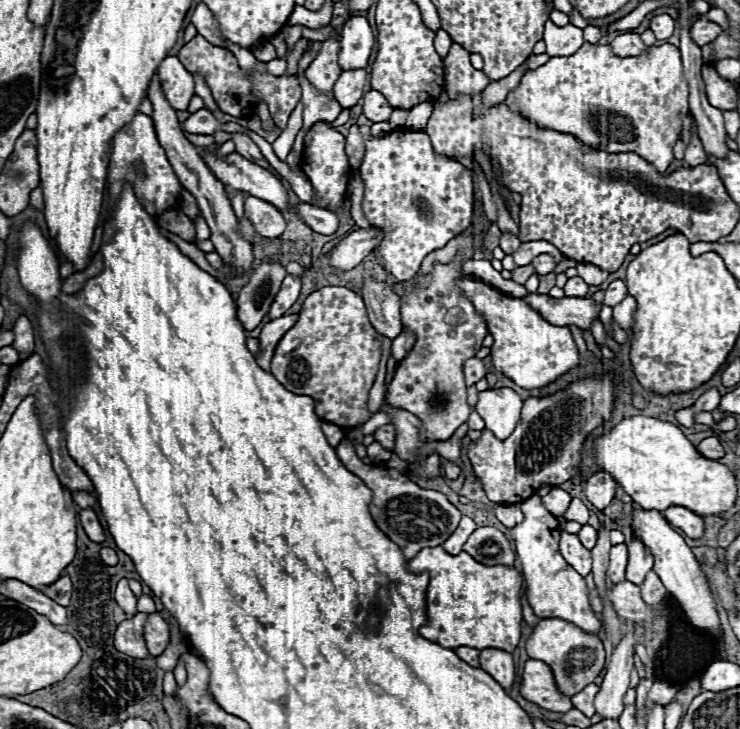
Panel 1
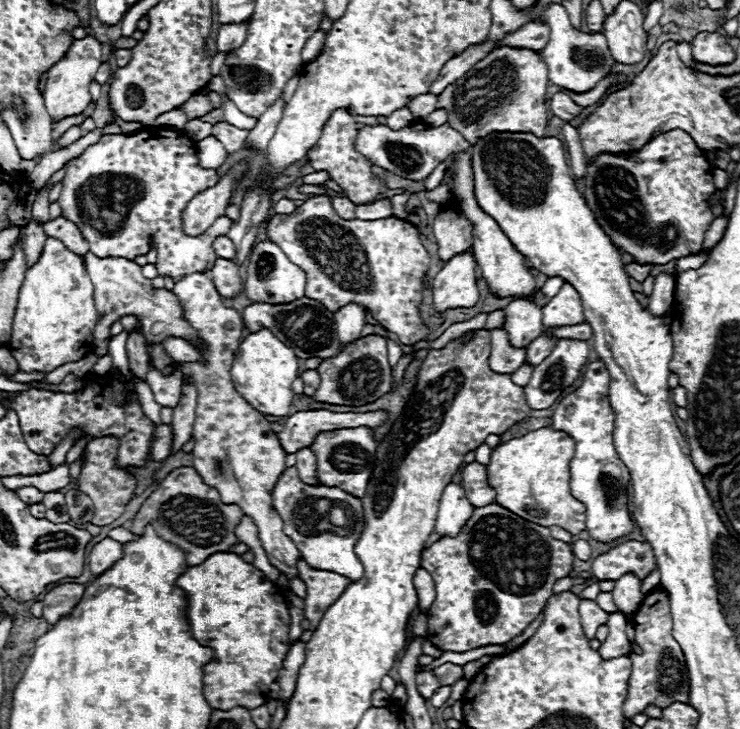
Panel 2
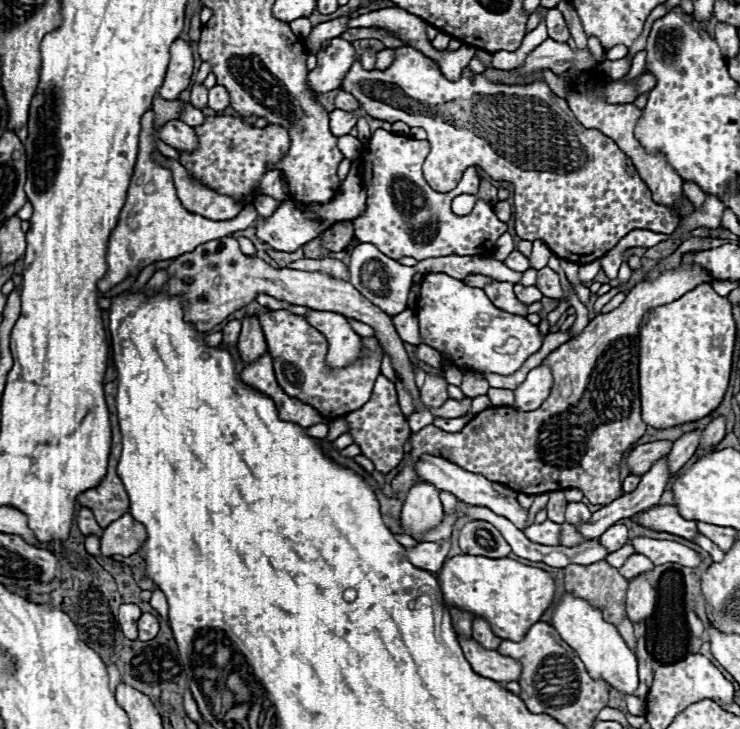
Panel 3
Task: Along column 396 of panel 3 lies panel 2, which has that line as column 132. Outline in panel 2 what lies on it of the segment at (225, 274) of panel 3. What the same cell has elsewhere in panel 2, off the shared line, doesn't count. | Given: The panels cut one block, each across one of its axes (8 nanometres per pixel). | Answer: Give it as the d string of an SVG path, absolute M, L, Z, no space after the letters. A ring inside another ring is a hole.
M132 332L132 334L128 336L126 350L128 350L128 360L130 360L130 372L132 372L136 378L146 380L148 354L146 354L146 338L144 338L144 334Z

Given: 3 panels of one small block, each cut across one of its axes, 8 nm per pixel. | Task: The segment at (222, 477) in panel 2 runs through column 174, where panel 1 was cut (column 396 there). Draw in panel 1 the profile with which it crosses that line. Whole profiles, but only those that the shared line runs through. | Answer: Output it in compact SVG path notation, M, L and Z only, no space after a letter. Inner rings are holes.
M454 256L448 264L432 264L432 270L426 274L416 274L412 280L404 280L400 282L400 286L392 286L392 290L400 296L400 310L402 310L402 324L408 332L414 334L416 342L412 346L412 350L398 362L394 378L388 386L388 402L392 406L400 406L408 412L412 412L416 418L420 418L422 422L422 436L426 440L448 440L470 416L472 406L468 406L466 402L466 384L464 384L464 360L474 358L476 352L482 348L482 340L488 334L486 328L486 320L480 312L476 312L476 308L472 306L472 302L464 296L464 292L460 292L460 286L456 282L470 278L472 274L462 270L462 264L470 260L470 258L462 258L462 256ZM430 276L430 284L424 284L422 280ZM406 284L416 284L416 288L406 290Z

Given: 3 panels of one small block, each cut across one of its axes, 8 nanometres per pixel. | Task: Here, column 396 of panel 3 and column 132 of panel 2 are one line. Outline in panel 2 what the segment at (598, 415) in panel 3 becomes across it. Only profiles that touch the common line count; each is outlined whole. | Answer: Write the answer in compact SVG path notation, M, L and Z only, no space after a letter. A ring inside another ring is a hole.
M102 436L102 438L92 440L84 450L86 462L82 466L80 476L76 478L78 490L84 492L86 496L90 496L90 500L94 504L94 516L92 516L90 524L96 524L96 526L106 526L106 524L114 522L116 518L120 518L126 504L134 498L136 478L132 474L128 474L126 468L116 466L118 446L120 446L120 442L114 436Z

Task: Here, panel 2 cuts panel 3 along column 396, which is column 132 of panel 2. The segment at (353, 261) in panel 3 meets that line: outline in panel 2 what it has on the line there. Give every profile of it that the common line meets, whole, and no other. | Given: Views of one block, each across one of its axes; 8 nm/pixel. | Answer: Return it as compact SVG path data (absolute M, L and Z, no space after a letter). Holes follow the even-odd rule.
M92 252L84 254L84 260L88 264L90 280L94 284L96 308L100 308L100 314L102 314L100 324L96 326L96 332L94 332L94 354L98 358L108 354L108 342L110 342L108 330L110 330L112 322L126 314L134 314L142 320L144 336L146 336L148 344L158 344L166 336L180 336L186 340L196 338L196 332L192 332L192 326L182 318L182 308L180 308L176 296L168 290L154 290L150 280L142 276L142 268L138 264L134 264L132 260L120 260L120 258L96 260L96 256L92 256ZM160 324L164 324L164 330L160 330Z

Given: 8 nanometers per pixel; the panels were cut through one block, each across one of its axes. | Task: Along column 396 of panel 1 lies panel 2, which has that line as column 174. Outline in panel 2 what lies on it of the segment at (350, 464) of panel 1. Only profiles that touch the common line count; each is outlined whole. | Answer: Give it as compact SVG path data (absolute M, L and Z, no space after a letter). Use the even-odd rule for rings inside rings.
M176 468L170 472L158 488L150 494L150 498L142 504L130 524L132 534L142 534L148 524L154 526L156 534L166 542L176 544L186 552L186 564L196 566L204 562L208 556L216 552L228 552L232 544L238 542L234 528L240 522L244 512L236 508L236 504L222 504L218 492L208 488L194 468Z

